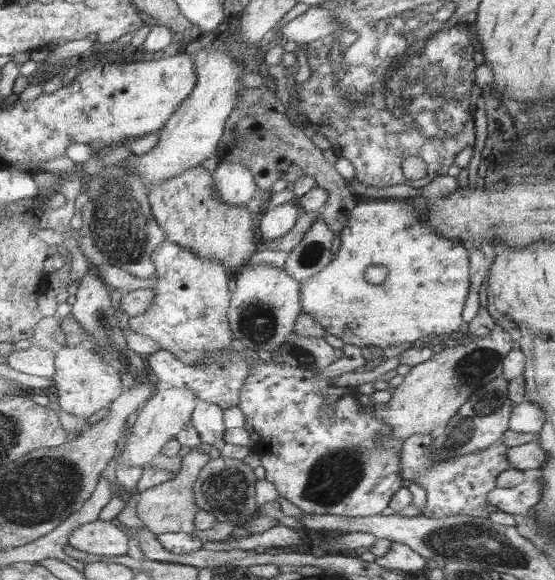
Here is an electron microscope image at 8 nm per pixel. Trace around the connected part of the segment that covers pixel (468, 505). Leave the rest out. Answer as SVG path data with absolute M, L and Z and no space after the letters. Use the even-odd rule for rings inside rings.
M438 433L414 434L409 437L402 447L402 476L421 486L427 492L427 505L424 516L445 519L453 516L487 517L486 505L489 503L489 493L497 487L498 477L508 469L512 462L506 455L508 445L504 445L502 436L493 447L480 452L454 456L448 460L434 460L432 454L434 439Z

